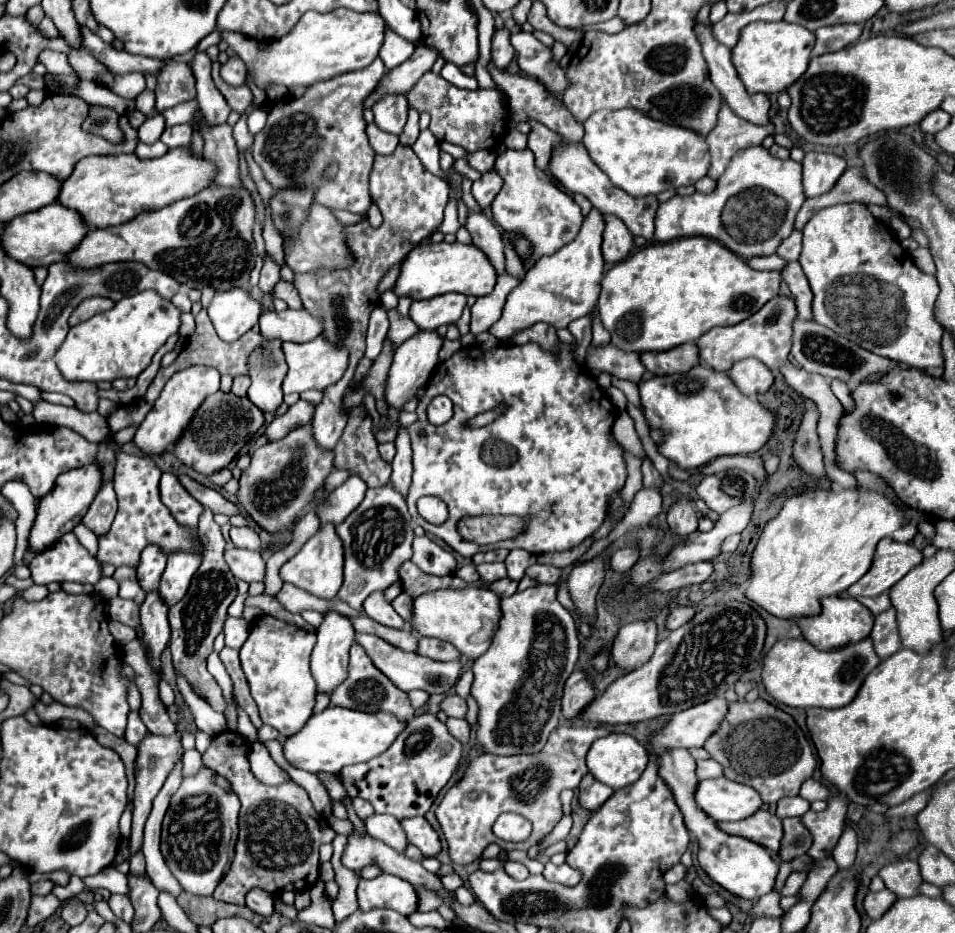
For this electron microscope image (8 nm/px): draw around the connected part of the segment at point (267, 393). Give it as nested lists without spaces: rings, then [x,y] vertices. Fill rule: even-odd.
[[[263,339],[263,345],[253,349],[249,357],[251,387],[247,395],[263,413],[275,413],[283,403],[281,383],[287,373],[287,363],[283,361],[281,343],[283,341]]]

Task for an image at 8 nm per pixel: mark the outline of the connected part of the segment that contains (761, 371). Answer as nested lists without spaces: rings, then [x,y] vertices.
[[[755,359],[737,361],[727,371],[727,375],[737,385],[737,389],[747,397],[755,397],[759,393],[765,393],[773,383],[773,373],[761,361],[755,361]]]

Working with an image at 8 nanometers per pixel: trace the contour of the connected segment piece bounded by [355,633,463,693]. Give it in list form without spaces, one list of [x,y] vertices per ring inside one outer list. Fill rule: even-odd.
[[[357,633],[355,641],[359,645],[363,645],[363,649],[367,651],[367,655],[371,657],[371,661],[375,663],[375,667],[385,673],[401,691],[413,691],[413,689],[423,689],[427,693],[447,693],[449,689],[455,687],[457,679],[461,677],[461,669],[463,663],[459,661],[451,661],[451,663],[439,663],[427,657],[421,657],[417,653],[407,653],[401,649],[395,649],[393,645],[389,645],[387,641],[375,637],[375,635],[365,635],[365,633]]]

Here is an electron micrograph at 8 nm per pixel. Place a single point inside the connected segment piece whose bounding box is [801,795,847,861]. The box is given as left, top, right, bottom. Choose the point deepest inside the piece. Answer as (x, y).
(826, 828)

